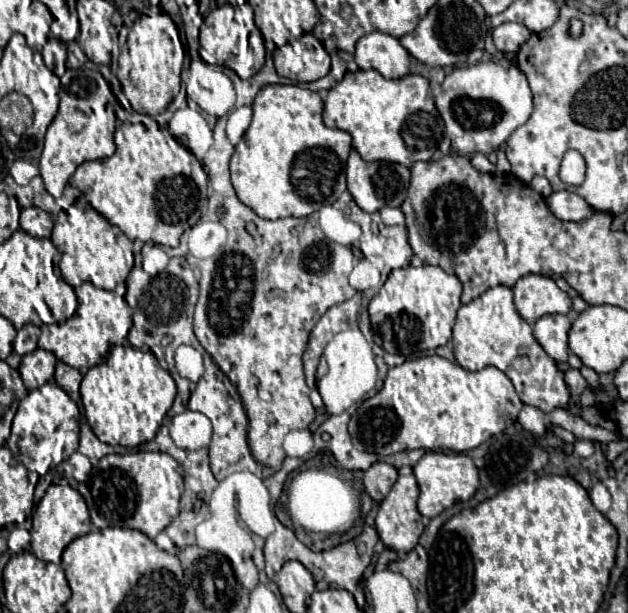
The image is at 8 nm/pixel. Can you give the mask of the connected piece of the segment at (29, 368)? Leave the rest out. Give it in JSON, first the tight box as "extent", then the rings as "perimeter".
{"extent":[19,349,57,389],"perimeter":[[[35,349],[33,353],[23,355],[19,373],[21,373],[25,387],[35,389],[35,387],[41,387],[43,383],[47,383],[55,373],[55,363],[57,363],[55,355],[45,349]]]}

